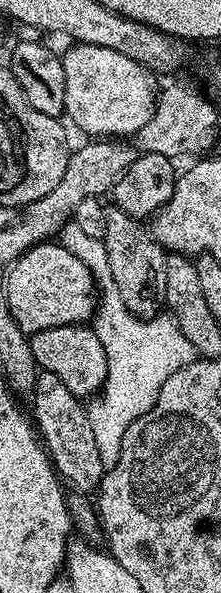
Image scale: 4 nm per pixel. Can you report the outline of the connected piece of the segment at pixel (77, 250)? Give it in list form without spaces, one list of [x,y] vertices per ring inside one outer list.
[[[74,223],[65,224],[58,234],[59,244],[71,251],[86,267],[92,271],[101,294],[98,308],[94,314],[94,328],[98,339],[102,339],[102,347],[108,356],[108,378],[99,394],[91,398],[87,406],[90,428],[94,431],[94,443],[98,447],[98,456],[102,458],[105,471],[118,463],[118,455],[122,455],[122,435],[126,435],[126,427],[142,415],[149,413],[158,395],[162,391],[162,383],[174,375],[191,361],[197,360],[194,343],[182,335],[182,327],[178,327],[176,318],[171,315],[154,317],[137,317],[120,301],[112,288],[112,277],[108,274],[108,260],[103,241],[90,239],[90,235],[78,231]]]

